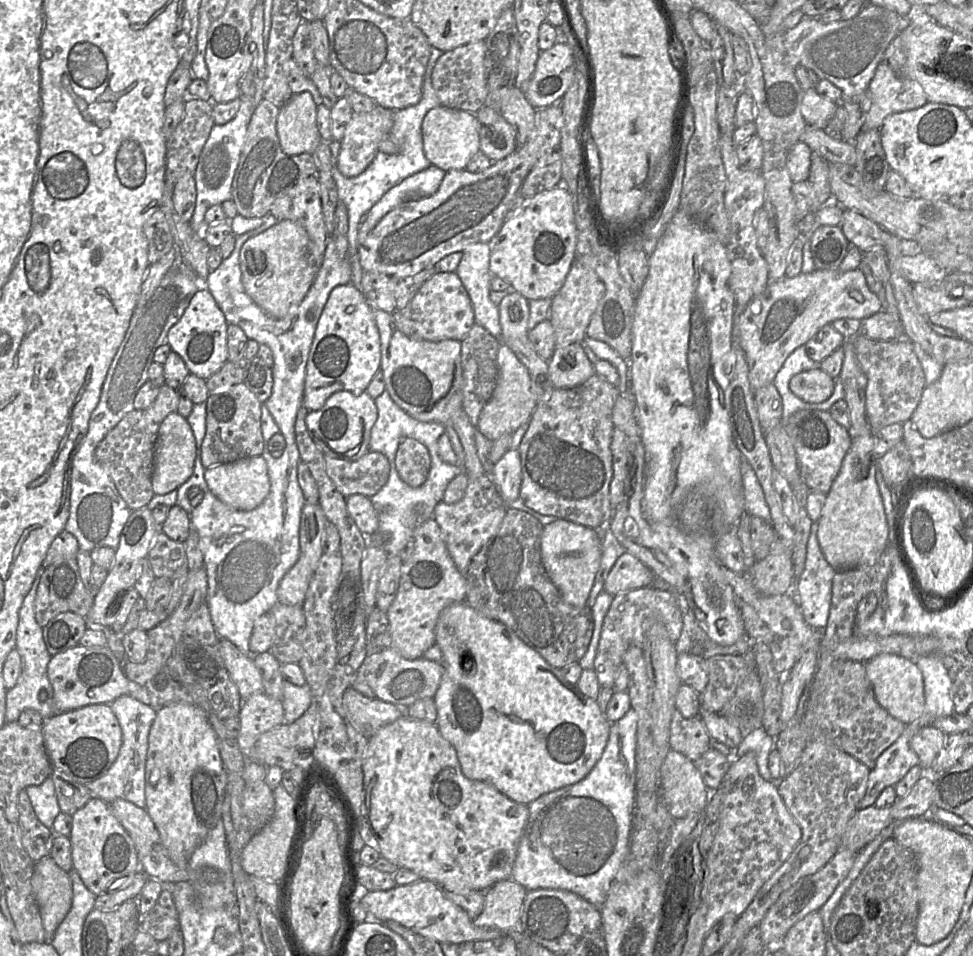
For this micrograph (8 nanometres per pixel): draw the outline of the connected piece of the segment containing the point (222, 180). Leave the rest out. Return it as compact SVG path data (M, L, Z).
M242 100L232 120L223 125L214 124L210 131L194 172L197 197L190 225L198 233L202 233L206 226L204 220L206 211L212 205L220 205L232 199L232 181L245 144L248 124L255 108L250 101Z

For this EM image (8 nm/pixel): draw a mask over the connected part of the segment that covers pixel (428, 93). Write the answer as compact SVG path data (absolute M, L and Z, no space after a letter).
M431 48L430 57L424 74L422 97L420 101L413 106L393 111L393 126L389 134L393 136L394 143L399 146L399 152L397 154L385 154L378 151L373 161L361 174L356 177L348 178L342 175L337 168L341 147L340 141L331 140L328 143L331 150L332 177L337 187L338 200L346 205L348 212L348 250L346 252L346 258L349 260L352 269L350 283L360 290L363 269L360 265L358 255L358 230L363 215L366 214L393 186L397 185L405 178L431 166L423 150L421 125L425 114L430 109L440 106L432 86L432 71L436 61L443 53L443 51L437 48Z

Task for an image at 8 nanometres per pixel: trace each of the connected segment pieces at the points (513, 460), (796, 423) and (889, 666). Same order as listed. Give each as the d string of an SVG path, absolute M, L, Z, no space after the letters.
M510 449L506 452L493 465L490 477L506 505L520 498L522 472L519 451Z
M815 409L795 412L783 421L783 427L792 441L801 478L809 491L827 495L851 446L848 430L837 423L829 411Z
M881 654L867 661L865 668L877 702L891 716L908 725L923 715L924 680L915 662L895 654Z

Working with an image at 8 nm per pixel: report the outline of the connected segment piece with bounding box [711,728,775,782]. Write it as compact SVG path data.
M758 728L744 735L741 744L735 750L715 740L711 740L711 748L719 751L724 756L727 755L728 758L740 758L748 752L753 753L760 776L765 781L773 782L768 769L768 757L770 752L775 748L774 742L775 740L768 736L764 729Z

